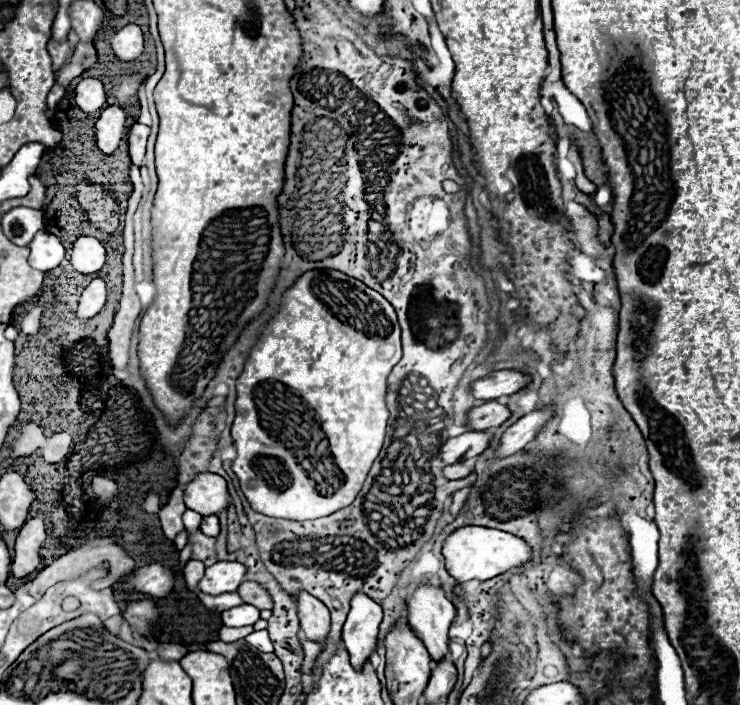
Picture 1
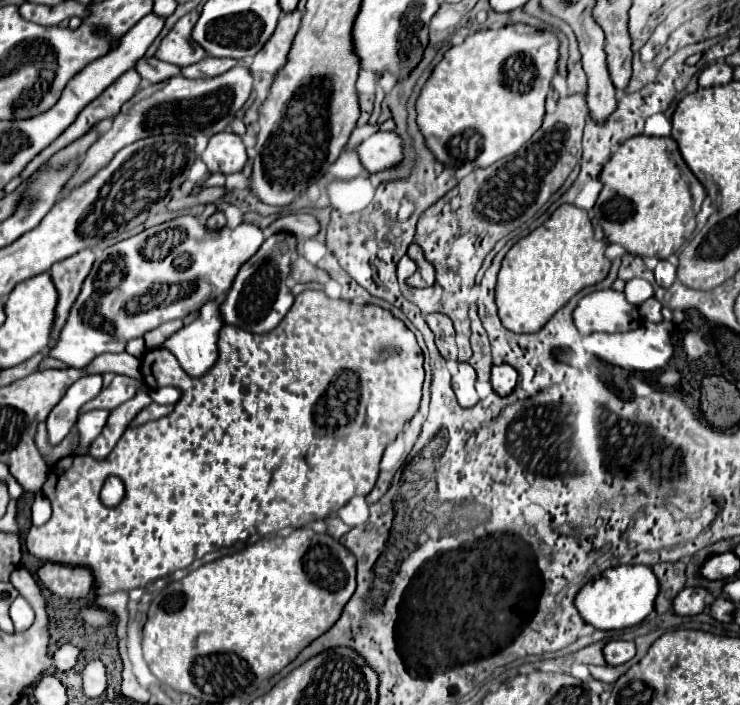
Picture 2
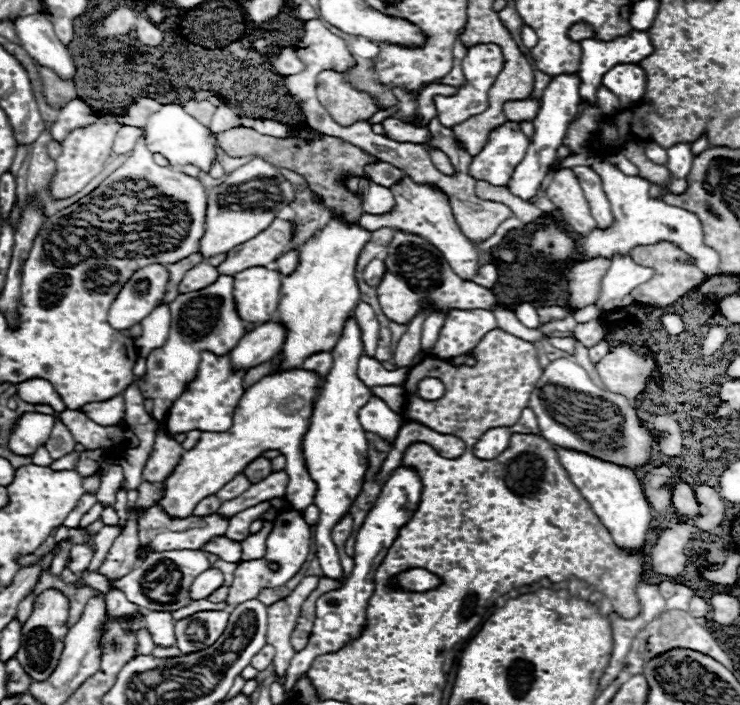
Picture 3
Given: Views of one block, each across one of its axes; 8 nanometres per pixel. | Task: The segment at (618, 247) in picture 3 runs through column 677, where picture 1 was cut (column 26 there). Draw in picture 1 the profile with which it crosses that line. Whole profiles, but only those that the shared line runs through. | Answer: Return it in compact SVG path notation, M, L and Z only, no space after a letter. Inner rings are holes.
M16 206L2 214L2 230L8 240L18 246L28 246L32 236L44 228L44 212Z

